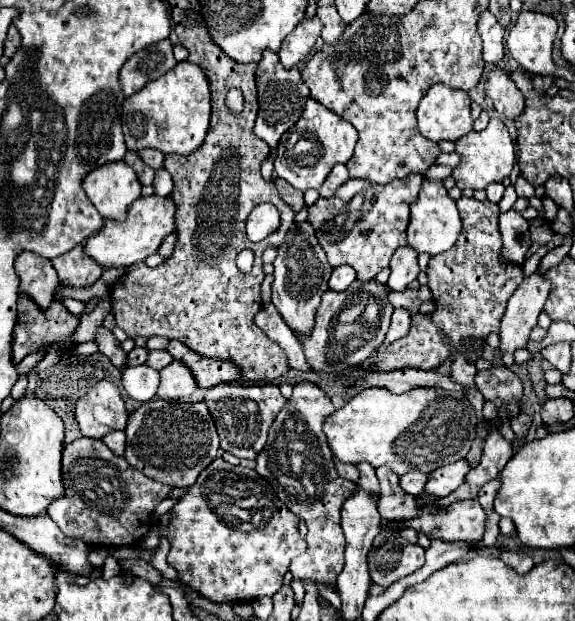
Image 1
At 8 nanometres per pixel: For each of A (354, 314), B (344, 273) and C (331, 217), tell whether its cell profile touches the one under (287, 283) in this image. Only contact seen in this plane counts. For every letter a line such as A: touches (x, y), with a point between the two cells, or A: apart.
A: touches (314, 316)
B: touches (329, 278)
C: touches (319, 243)

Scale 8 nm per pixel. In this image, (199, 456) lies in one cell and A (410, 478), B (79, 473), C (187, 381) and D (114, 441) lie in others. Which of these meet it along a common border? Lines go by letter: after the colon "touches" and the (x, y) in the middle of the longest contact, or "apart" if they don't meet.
A: apart
B: touches (145, 474)
C: touches (167, 399)
D: touches (126, 441)

